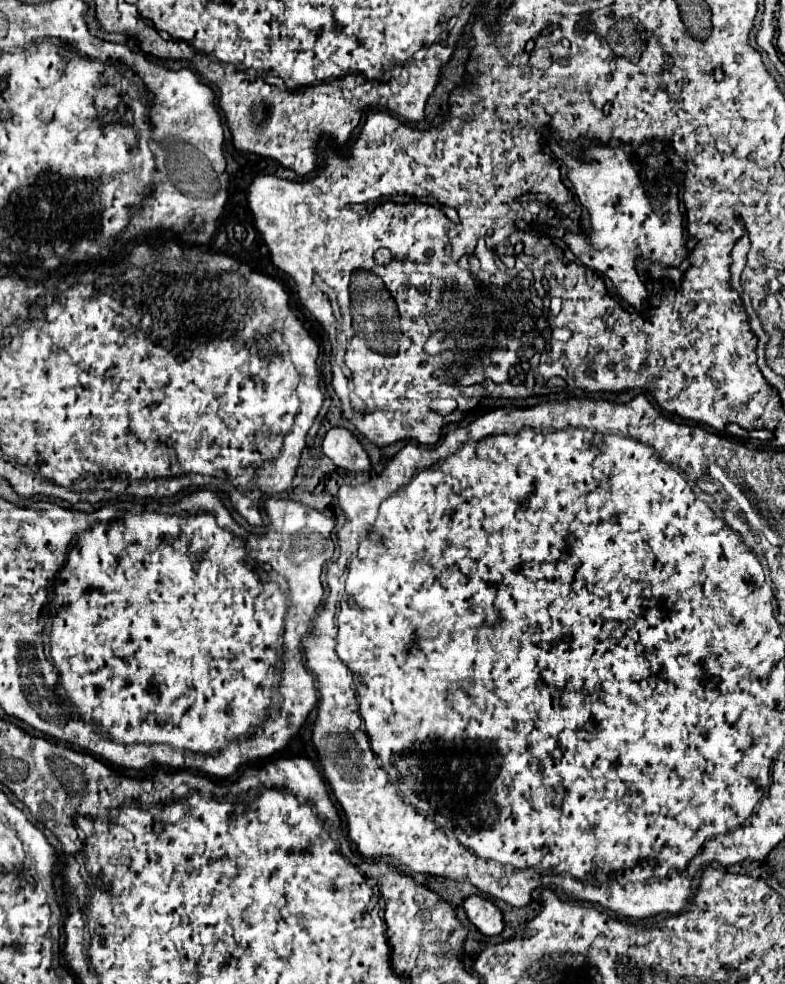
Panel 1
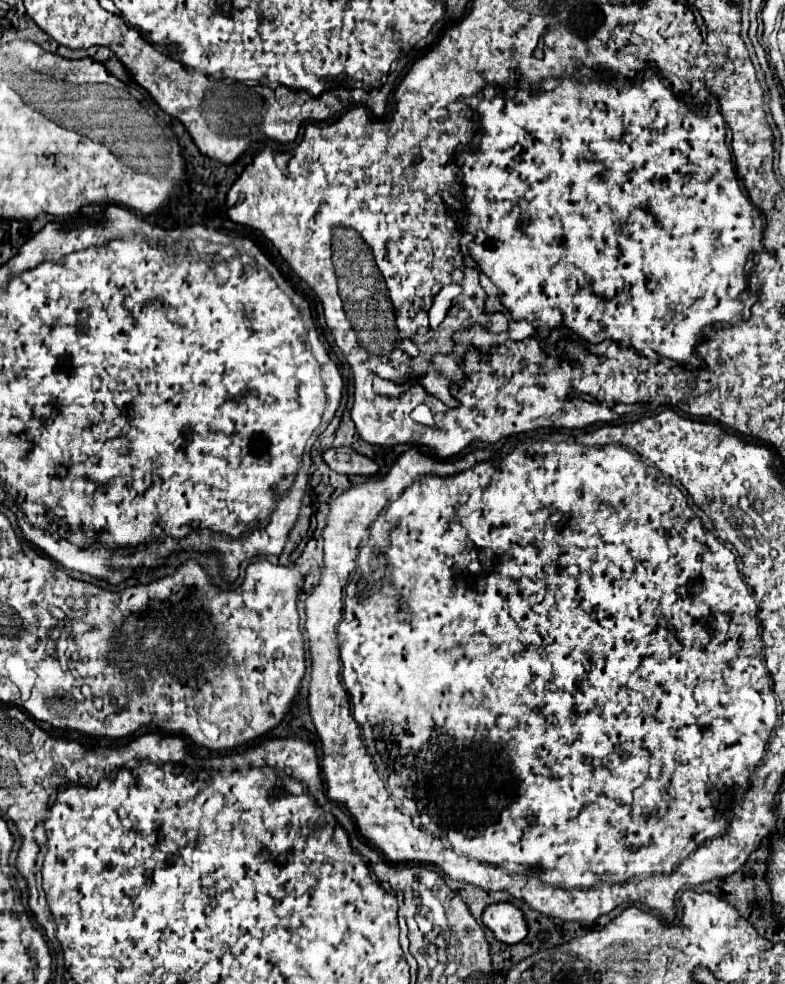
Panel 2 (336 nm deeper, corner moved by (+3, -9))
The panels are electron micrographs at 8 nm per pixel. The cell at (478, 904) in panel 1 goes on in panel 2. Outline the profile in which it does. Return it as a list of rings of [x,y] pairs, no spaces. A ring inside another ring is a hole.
[[[493,903],[483,913],[483,923],[503,943],[515,945],[527,937],[527,923],[523,911],[513,903]]]

